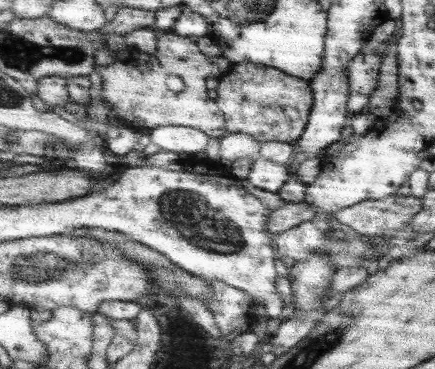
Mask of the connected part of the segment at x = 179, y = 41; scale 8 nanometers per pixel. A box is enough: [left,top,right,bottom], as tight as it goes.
[96,33,225,139]

